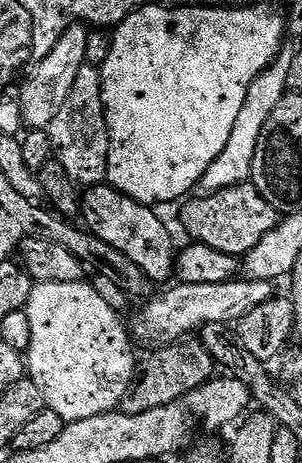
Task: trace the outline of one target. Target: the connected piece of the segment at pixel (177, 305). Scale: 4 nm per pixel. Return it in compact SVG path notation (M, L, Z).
M252 278L250 280L244 280L245 282L242 282L242 280L236 280L236 281L233 281L233 282L226 282L225 284L185 284L184 282L179 282L178 284L175 284L175 285L172 285L170 288L167 288L167 289L171 289L172 290L167 290L164 292L163 294L163 291L162 292L159 292L159 293L156 293L155 297L150 299L150 301L148 301L146 303L146 305L144 306L147 306L144 308L143 311L140 312L139 315L136 316L135 318L135 330L134 330L134 326L133 326L133 334L134 334L134 337L136 339L138 339L139 341L139 338L141 341L143 342L159 342L159 343L155 343L155 344L175 344L175 343L178 343L181 339L178 339L178 338L183 338L183 339L186 339L188 336L191 336L191 335L194 335L196 333L196 331L198 331L200 328L202 328L202 326L204 326L205 324L209 323L209 322L226 322L228 324L237 324L240 320L243 319L243 317L245 317L249 312L253 312L253 308L257 308L257 304L265 304L268 300L270 300L271 298L274 298L276 297L276 294L277 294L277 290L274 290L274 288L276 288L274 285L272 285L271 282L266 282L265 280L259 280L259 279L255 279L255 278Z

